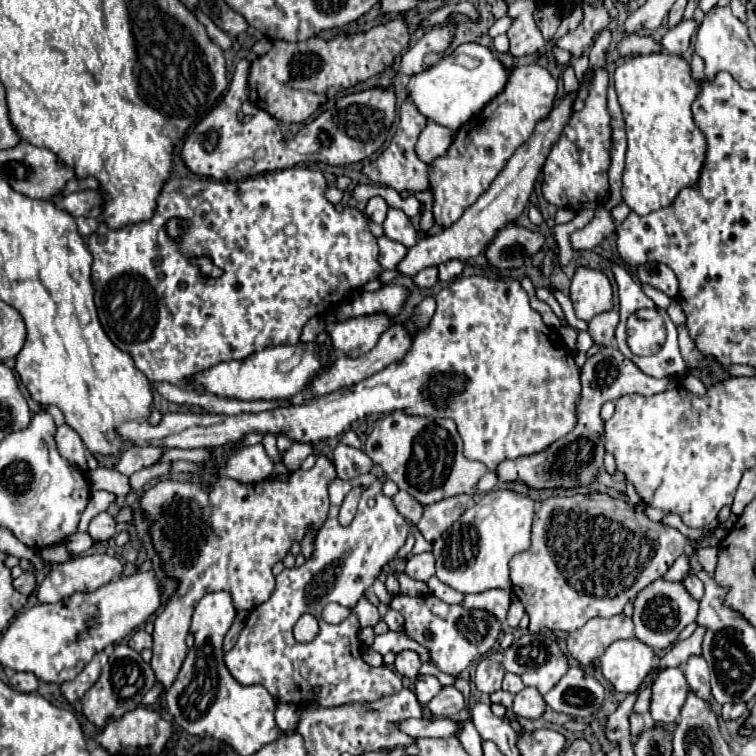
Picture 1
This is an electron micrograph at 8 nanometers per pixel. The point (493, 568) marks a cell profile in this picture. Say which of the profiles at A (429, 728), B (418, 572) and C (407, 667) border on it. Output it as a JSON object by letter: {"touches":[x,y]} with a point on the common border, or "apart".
{"A":"apart","B":{"touches":[434,562]},"C":"apart"}

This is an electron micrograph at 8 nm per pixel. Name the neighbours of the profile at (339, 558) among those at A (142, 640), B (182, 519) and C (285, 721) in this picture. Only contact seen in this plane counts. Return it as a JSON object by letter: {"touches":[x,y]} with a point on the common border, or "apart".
{"A":"apart","B":{"touches":[329,503]},"C":{"touches":[290,702]}}

